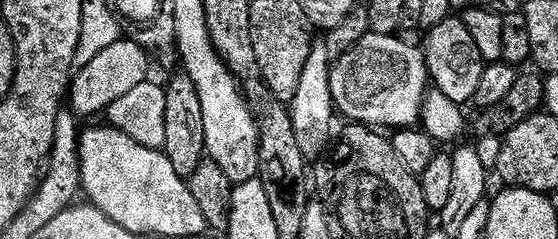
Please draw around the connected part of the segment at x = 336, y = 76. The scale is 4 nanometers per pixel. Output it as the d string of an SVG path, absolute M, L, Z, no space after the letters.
M368 33L357 45L351 47L349 51L342 58L332 62L329 70L329 83L331 85L331 95L333 96L333 104L342 118L348 119L353 123L360 123L366 127L382 127L386 125L389 131L396 131L399 129L407 129L416 126L421 120L421 108L425 105L425 94L430 92L431 82L429 79L429 69L425 65L425 54L420 48L417 49L413 45L408 45L405 41L400 41L400 36L394 35L388 37L387 35L379 35L378 33Z

